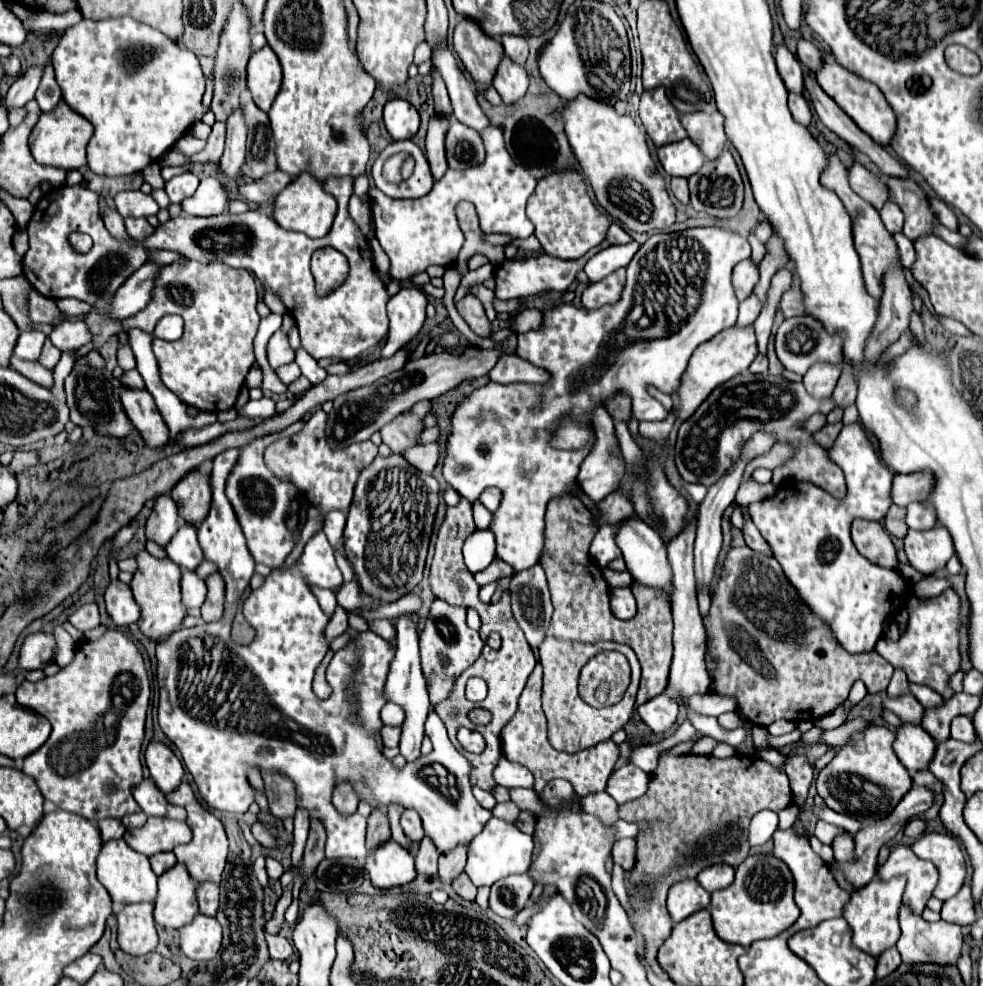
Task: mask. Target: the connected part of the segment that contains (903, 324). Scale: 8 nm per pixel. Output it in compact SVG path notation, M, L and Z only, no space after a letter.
M892 266L886 270L882 278L882 298L880 298L880 314L874 326L874 334L866 344L866 360L870 364L876 362L878 354L886 350L892 342L900 338L900 334L908 328L908 318L912 312L912 292L904 278L900 266Z

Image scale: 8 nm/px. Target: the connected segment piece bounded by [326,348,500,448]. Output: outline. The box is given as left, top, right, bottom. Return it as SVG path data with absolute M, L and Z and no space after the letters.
M466 348L462 354L442 352L442 354L430 354L418 360L410 360L406 362L402 370L396 370L390 376L384 376L372 386L362 386L338 396L334 400L332 412L328 414L326 442L332 448L344 448L350 442L364 442L374 432L378 432L384 424L388 424L394 416L410 410L416 402L438 398L444 392L456 388L466 378L478 378L488 374L494 368L498 356L500 356L498 350Z

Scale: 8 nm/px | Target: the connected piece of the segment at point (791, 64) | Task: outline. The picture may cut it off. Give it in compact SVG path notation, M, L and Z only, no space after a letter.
M784 44L776 46L774 58L776 58L776 66L778 66L778 72L780 72L786 88L794 90L794 92L798 92L798 90L804 92L804 76L802 76L798 58Z

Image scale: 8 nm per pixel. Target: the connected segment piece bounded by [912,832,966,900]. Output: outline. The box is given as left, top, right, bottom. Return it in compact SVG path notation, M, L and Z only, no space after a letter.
M930 832L930 834L922 834L912 844L912 850L918 858L932 860L940 872L940 880L934 890L934 896L940 900L948 900L956 896L966 878L966 862L958 840L952 834Z

